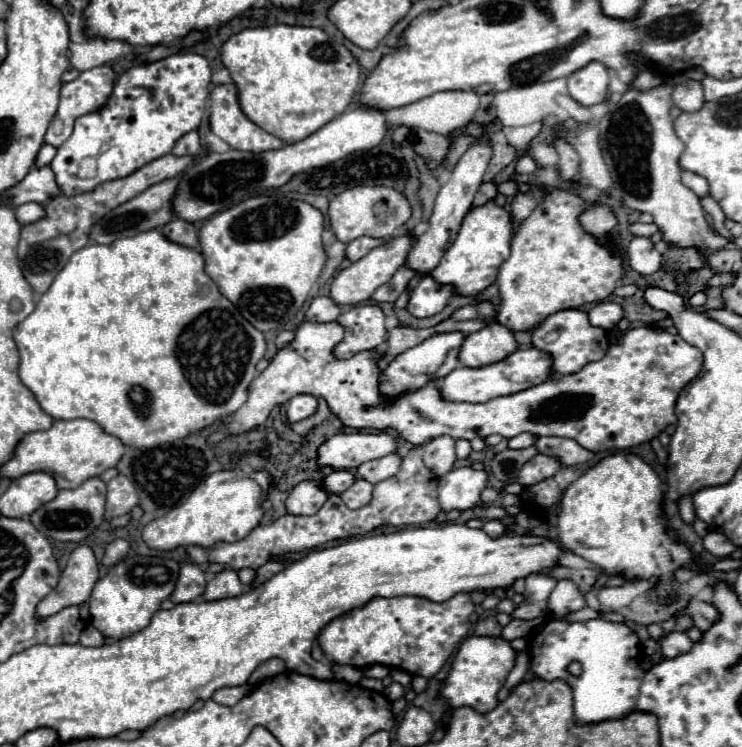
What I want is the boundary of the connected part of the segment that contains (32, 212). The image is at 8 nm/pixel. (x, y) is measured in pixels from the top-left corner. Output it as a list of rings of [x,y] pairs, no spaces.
[[[27,202],[27,204],[21,204],[15,208],[15,218],[21,226],[33,224],[33,222],[41,220],[43,216],[45,216],[45,206],[37,204],[37,202]]]

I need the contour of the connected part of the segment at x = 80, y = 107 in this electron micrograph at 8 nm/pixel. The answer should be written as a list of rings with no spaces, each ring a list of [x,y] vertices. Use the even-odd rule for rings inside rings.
[[[97,66],[97,68],[85,70],[73,82],[63,84],[59,108],[57,108],[55,118],[49,124],[49,130],[45,134],[45,142],[51,144],[51,146],[55,146],[55,148],[59,148],[71,136],[75,118],[79,118],[83,114],[89,114],[89,112],[97,112],[99,108],[103,108],[107,104],[111,92],[113,92],[113,84],[115,84],[115,74],[113,74],[113,70],[109,66]]]

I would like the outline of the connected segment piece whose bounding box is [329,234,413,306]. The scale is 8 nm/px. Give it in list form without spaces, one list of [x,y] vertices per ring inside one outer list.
[[[401,234],[401,236],[395,236],[391,238],[387,244],[379,246],[379,248],[373,248],[367,256],[363,256],[361,260],[349,264],[347,268],[339,270],[337,276],[333,278],[331,282],[331,290],[329,290],[329,298],[337,304],[337,306],[355,306],[359,302],[365,302],[373,296],[373,292],[387,284],[391,280],[391,276],[397,272],[397,268],[401,264],[405,264],[407,260],[407,254],[411,250],[411,244],[413,244],[413,238],[409,238],[407,234]]]

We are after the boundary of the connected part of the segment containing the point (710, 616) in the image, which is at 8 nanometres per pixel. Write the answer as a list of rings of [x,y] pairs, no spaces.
[[[691,600],[685,614],[689,614],[693,618],[695,626],[701,632],[707,632],[711,628],[711,624],[715,624],[719,620],[719,610],[713,604],[705,604],[705,602],[697,602],[697,600]]]

